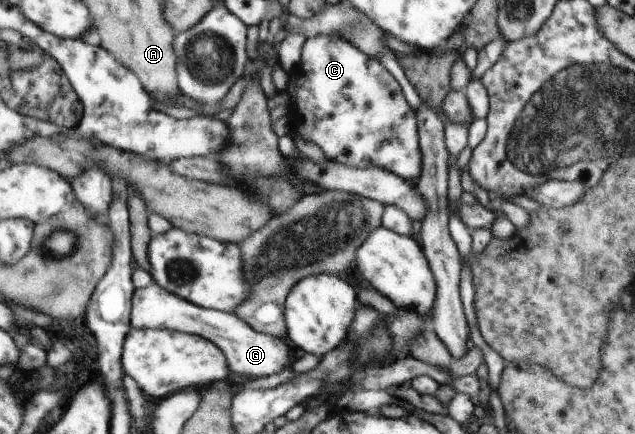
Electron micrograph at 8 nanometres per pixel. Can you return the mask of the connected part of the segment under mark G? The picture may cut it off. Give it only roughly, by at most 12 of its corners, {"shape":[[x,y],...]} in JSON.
{"shape":[[156,282],[135,289],[131,326],[212,341],[229,369],[267,377],[291,366],[287,340]]}

